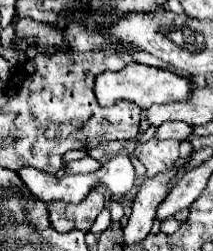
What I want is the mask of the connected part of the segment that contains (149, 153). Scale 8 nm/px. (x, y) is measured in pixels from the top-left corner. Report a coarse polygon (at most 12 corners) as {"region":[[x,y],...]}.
{"region":[[151,138],[135,156],[151,178],[175,164],[179,140]]}

